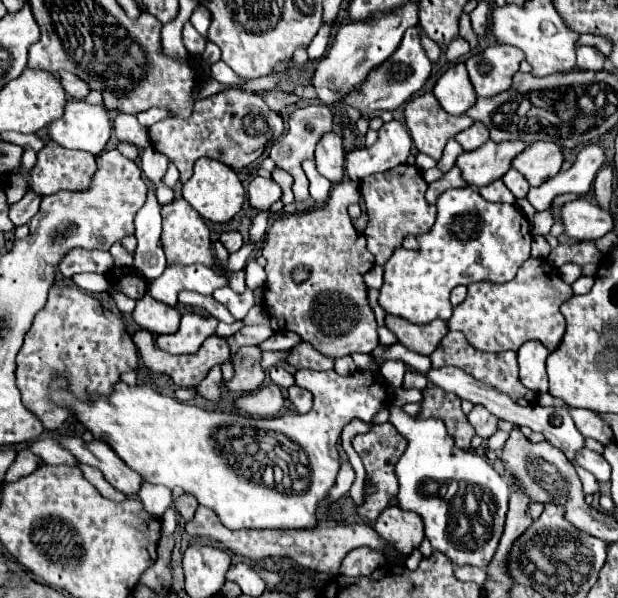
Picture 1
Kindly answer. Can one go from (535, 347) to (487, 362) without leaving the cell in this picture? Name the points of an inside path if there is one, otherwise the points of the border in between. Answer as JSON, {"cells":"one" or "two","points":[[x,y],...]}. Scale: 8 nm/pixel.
{"cells":"two","points":[[517,352],[520,379],[523,381],[523,384],[528,389],[532,389],[532,391],[535,391],[539,396]]}

